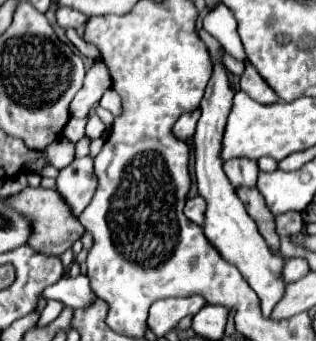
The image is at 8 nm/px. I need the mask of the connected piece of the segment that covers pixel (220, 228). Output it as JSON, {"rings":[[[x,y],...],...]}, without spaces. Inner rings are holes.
{"rings":[[[204,29],[198,31],[198,35],[204,41],[206,49],[210,53],[212,65],[214,65],[212,77],[210,77],[206,93],[204,93],[204,99],[200,103],[202,117],[200,117],[196,133],[194,133],[198,191],[208,203],[204,233],[210,239],[210,243],[218,249],[218,253],[242,273],[242,277],[252,287],[252,291],[256,295],[262,295],[260,309],[262,309],[262,315],[268,317],[272,313],[272,309],[276,307],[276,303],[284,297],[284,291],[286,291],[286,281],[282,277],[282,269],[284,269],[286,259],[284,259],[282,253],[272,251],[268,247],[268,243],[264,241],[264,237],[258,233],[256,223],[250,219],[242,201],[236,197],[234,189],[230,187],[230,181],[226,179],[226,175],[222,171],[222,161],[218,161],[218,147],[220,147],[220,141],[222,141],[222,131],[224,131],[224,125],[226,125],[228,111],[232,107],[234,89],[230,87],[228,71],[224,67],[224,47],[220,45],[220,41],[216,37],[210,37],[210,33],[204,31]]]}

